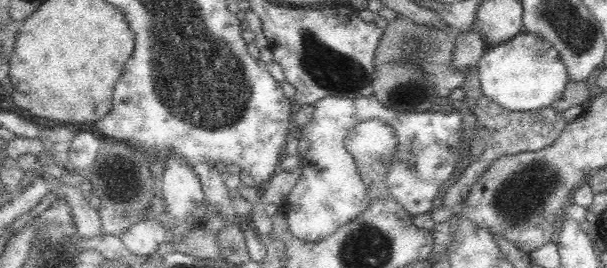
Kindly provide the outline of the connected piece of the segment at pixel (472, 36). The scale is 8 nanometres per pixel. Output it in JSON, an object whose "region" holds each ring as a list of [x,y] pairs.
{"region":[[[473,29],[457,32],[453,49],[452,64],[456,69],[468,70],[477,66],[489,46]]]}

